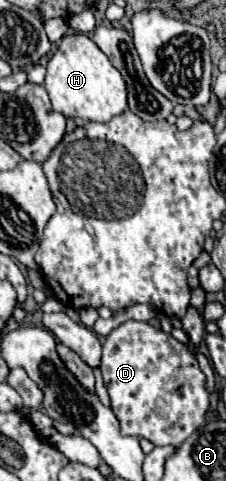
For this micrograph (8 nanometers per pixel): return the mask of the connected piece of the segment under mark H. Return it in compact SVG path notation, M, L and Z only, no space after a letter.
M65 35L47 63L45 85L51 105L65 117L107 123L127 109L127 85L109 57L87 35Z

